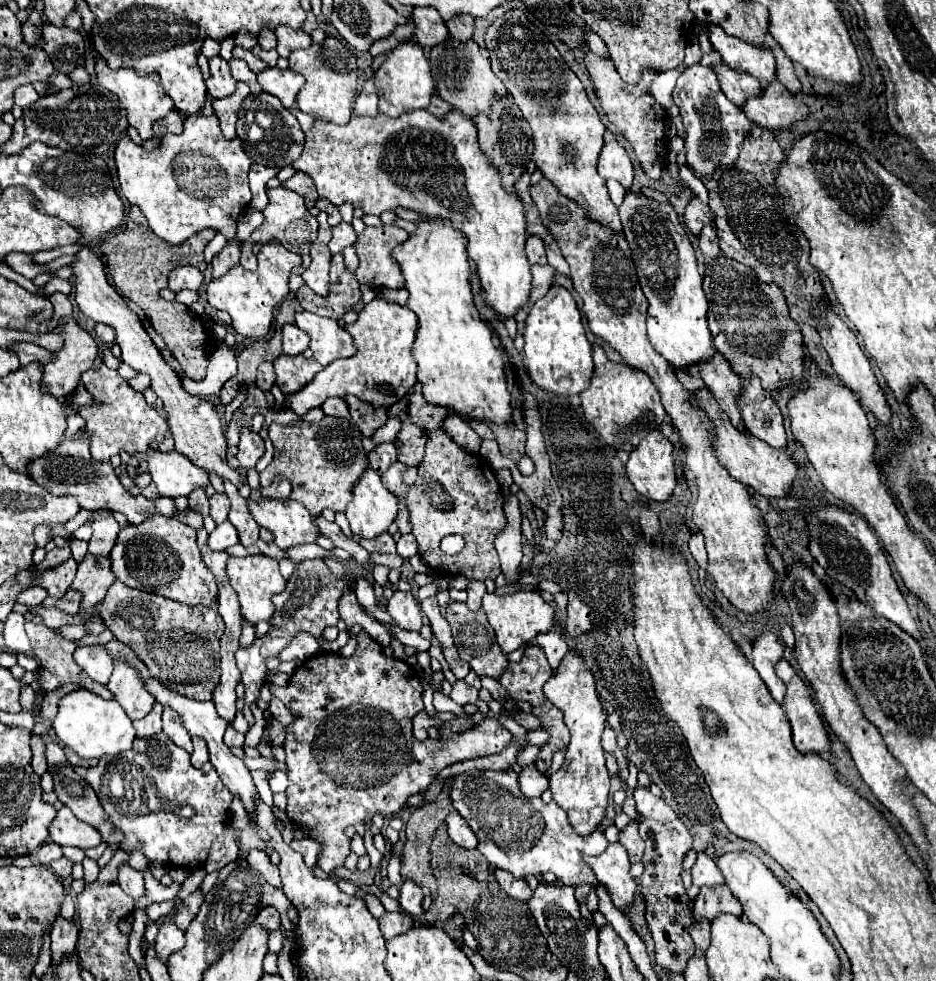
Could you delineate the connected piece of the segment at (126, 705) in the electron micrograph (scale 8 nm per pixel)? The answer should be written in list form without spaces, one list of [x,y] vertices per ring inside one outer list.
[[[114,660],[114,672],[108,682],[114,700],[126,710],[130,720],[144,718],[154,706],[154,696],[144,688],[138,672],[120,660]]]

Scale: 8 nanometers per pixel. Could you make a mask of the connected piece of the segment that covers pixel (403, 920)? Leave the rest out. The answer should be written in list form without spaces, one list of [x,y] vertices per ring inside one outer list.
[[[386,912],[378,922],[380,922],[380,930],[382,930],[386,940],[392,940],[392,938],[408,932],[414,924],[412,916],[408,916],[406,912],[396,912],[396,914]]]

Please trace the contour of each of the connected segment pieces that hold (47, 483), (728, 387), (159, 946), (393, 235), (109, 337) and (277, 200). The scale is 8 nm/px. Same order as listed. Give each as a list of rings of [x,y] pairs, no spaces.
[[[78,430],[72,438],[64,440],[54,452],[34,460],[28,468],[30,478],[34,478],[42,488],[46,488],[50,494],[56,496],[74,496],[82,508],[90,508],[90,510],[118,510],[122,512],[130,524],[142,524],[144,518],[154,516],[154,514],[162,514],[162,516],[174,516],[176,508],[174,508],[174,500],[172,498],[158,498],[158,500],[146,500],[144,496],[132,496],[128,494],[120,480],[114,474],[112,464],[108,462],[98,462],[92,460],[92,454],[88,450],[90,446],[90,436],[84,434],[84,430]]]
[[[716,352],[714,360],[706,362],[706,364],[700,364],[698,370],[700,370],[700,376],[706,382],[708,390],[712,392],[712,396],[716,398],[720,408],[728,414],[732,424],[738,430],[746,430],[744,420],[740,416],[740,408],[736,404],[736,400],[740,398],[742,378],[736,376],[736,372],[730,368],[728,360],[720,352]]]
[[[168,916],[166,922],[158,930],[158,936],[156,936],[156,952],[158,952],[158,958],[162,962],[166,962],[168,956],[172,952],[180,950],[180,948],[184,948],[184,932]]]
[[[394,224],[380,226],[380,228],[366,228],[354,244],[358,260],[360,260],[360,264],[356,268],[358,282],[364,286],[370,286],[374,290],[378,290],[378,288],[404,288],[404,278],[402,278],[398,262],[392,258],[392,250],[398,244],[402,244],[406,238],[408,238],[408,232],[404,232],[402,228],[398,228]]]
[[[96,324],[96,326],[94,326],[94,332],[96,332],[96,336],[98,336],[104,344],[114,344],[116,334],[114,334],[114,330],[112,330],[110,326],[106,326],[106,324]]]
[[[270,188],[268,190],[268,206],[264,210],[264,224],[254,230],[254,234],[244,242],[242,246],[242,258],[240,258],[240,264],[246,268],[246,270],[254,270],[256,268],[256,258],[252,254],[252,244],[254,242],[280,242],[284,248],[288,248],[290,252],[296,252],[296,254],[308,254],[310,250],[310,244],[316,240],[316,232],[318,232],[318,222],[316,218],[308,212],[308,208],[304,206],[304,198],[298,196],[296,192],[292,190],[286,190],[286,188]]]

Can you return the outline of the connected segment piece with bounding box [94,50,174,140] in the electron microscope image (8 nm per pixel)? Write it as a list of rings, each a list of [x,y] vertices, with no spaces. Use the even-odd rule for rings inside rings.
[[[94,50],[94,56],[96,56],[96,78],[98,78],[98,84],[102,88],[106,88],[108,92],[116,94],[122,108],[126,110],[126,118],[130,122],[130,126],[134,126],[140,134],[142,140],[150,140],[154,134],[152,134],[152,124],[160,118],[164,118],[168,112],[174,110],[174,102],[168,100],[168,96],[164,96],[162,88],[160,88],[160,82],[156,76],[136,76],[134,70],[130,68],[120,68],[120,70],[110,70],[106,66],[106,62],[100,58],[100,54]]]

